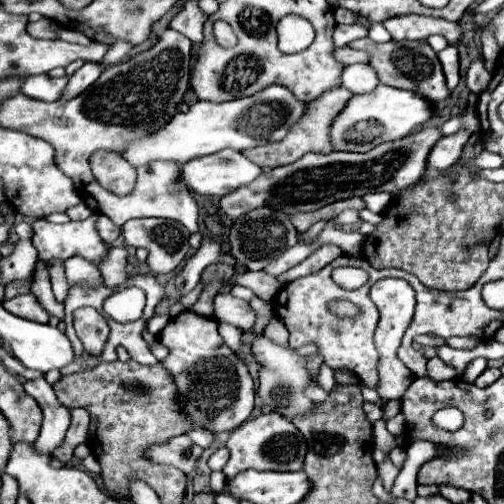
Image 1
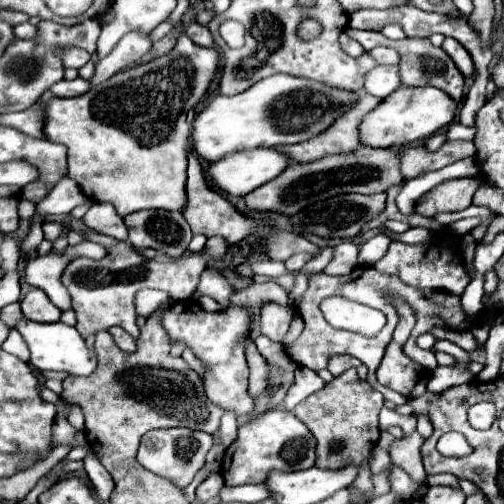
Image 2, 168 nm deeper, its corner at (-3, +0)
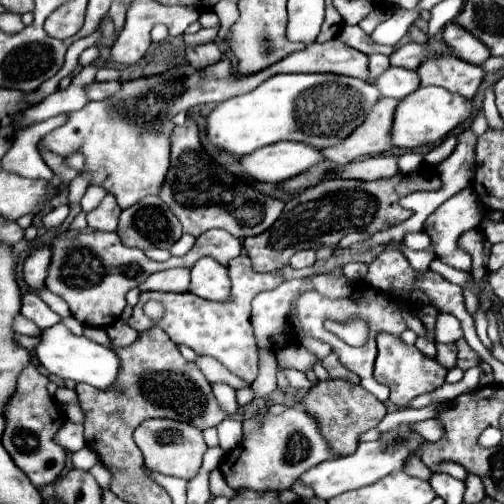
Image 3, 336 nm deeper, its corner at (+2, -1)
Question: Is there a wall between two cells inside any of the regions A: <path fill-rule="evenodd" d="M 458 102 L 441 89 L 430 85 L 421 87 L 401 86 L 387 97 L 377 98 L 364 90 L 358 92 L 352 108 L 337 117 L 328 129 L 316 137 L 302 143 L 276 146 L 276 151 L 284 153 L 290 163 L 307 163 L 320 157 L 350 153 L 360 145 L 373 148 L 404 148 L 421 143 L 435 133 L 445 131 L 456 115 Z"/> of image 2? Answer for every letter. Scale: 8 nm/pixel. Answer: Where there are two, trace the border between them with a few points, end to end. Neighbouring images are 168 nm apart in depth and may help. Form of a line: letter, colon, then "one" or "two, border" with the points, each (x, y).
A: two, border (381, 99), (378, 104), (362, 117), (357, 126), (357, 137), (361, 144)

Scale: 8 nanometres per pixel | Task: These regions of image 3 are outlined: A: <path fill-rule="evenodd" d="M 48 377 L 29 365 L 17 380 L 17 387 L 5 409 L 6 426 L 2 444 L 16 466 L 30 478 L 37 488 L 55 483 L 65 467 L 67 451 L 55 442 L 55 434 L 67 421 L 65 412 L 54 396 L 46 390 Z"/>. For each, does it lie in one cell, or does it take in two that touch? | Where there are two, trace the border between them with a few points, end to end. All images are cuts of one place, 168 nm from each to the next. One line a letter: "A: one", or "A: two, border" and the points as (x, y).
A: one

